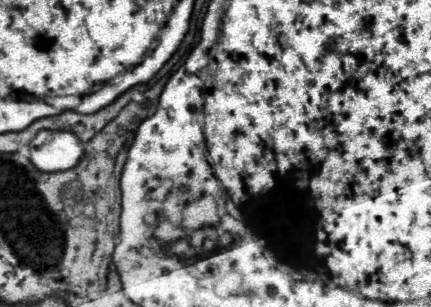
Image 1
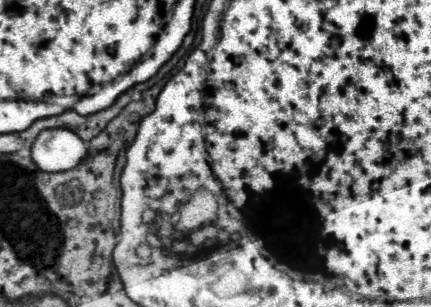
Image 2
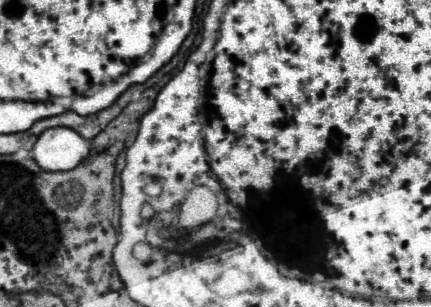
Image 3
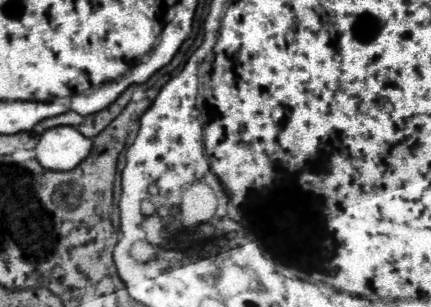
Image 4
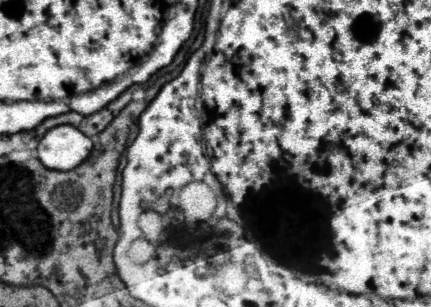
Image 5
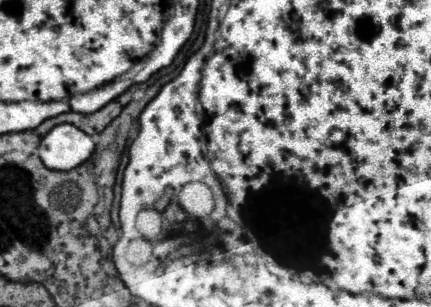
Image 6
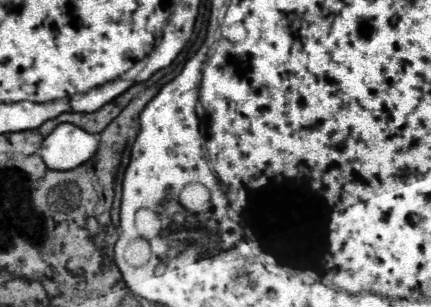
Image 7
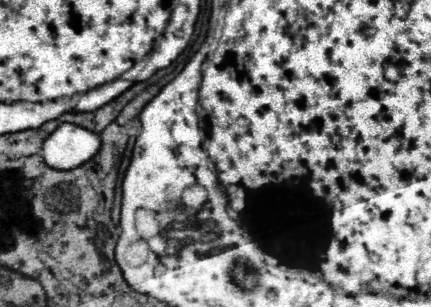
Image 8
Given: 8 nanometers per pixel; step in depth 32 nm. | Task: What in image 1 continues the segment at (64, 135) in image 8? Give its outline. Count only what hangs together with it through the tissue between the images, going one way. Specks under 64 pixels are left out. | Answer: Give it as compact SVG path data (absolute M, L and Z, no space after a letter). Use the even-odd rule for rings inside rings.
M40 130L30 142L30 160L42 172L70 170L82 156L84 144L72 132Z

